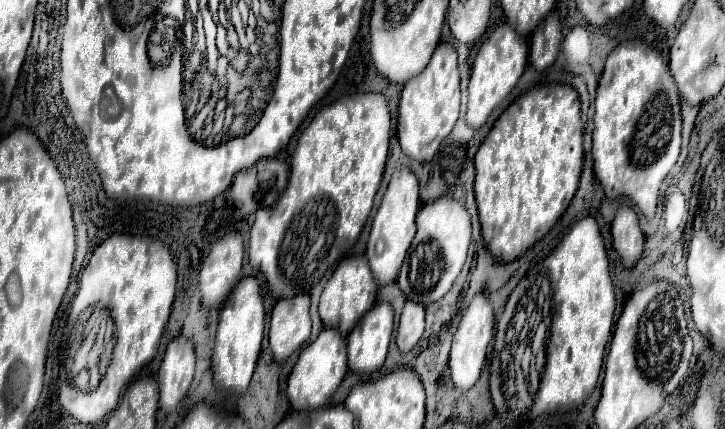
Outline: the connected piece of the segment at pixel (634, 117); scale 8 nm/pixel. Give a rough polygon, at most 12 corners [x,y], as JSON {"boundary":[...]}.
{"boundary":[[629,40],[597,88],[593,170],[651,220],[681,150],[681,98]]}

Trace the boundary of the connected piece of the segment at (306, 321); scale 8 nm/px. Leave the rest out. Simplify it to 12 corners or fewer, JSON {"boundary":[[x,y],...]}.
{"boundary":[[309,296],[279,300],[269,346],[285,362],[311,336]]}

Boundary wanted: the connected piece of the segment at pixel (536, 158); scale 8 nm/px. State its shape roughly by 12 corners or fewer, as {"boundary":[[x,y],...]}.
{"boundary":[[579,94],[519,96],[475,156],[489,252],[511,264],[567,210]]}

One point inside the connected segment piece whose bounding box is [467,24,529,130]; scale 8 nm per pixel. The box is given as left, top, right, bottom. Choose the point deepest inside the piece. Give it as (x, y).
(502, 58)

